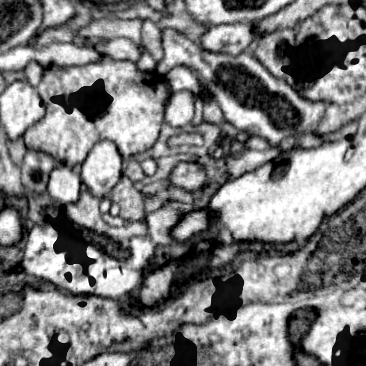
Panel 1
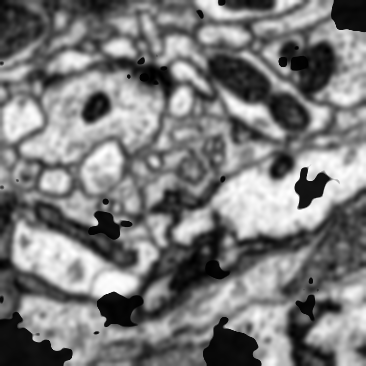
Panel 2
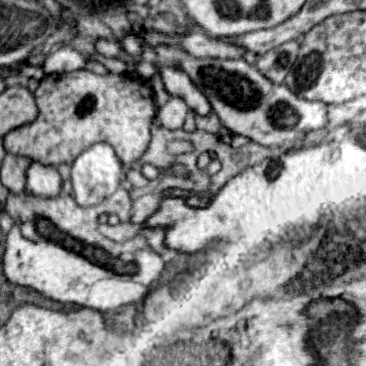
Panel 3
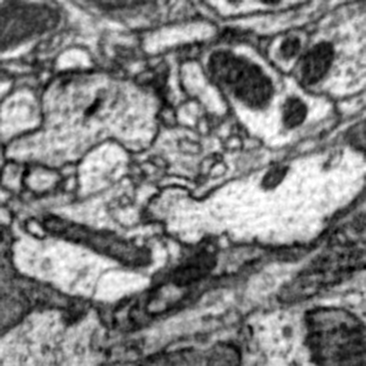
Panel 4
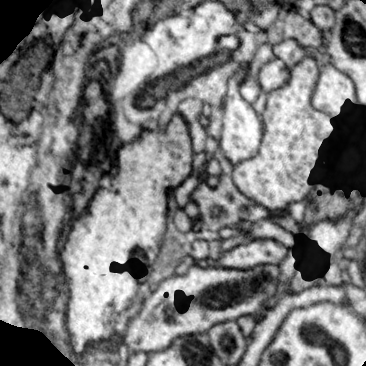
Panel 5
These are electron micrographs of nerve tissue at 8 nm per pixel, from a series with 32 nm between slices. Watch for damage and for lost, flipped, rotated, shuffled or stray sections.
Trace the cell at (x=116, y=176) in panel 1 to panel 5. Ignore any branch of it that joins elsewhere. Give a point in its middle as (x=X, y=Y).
(x=240, y=137)

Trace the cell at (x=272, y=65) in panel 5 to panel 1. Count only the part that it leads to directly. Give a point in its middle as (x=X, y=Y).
(x=64, y=185)

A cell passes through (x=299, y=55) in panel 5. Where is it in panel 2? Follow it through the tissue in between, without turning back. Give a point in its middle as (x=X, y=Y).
(x=25, y=174)

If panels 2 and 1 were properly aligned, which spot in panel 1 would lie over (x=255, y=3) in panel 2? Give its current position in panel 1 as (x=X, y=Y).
(x=251, y=3)

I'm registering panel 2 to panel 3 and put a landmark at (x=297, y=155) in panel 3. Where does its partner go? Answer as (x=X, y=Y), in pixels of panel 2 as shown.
(x=306, y=157)

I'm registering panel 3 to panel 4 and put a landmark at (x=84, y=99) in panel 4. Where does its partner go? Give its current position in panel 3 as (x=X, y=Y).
(x=77, y=97)

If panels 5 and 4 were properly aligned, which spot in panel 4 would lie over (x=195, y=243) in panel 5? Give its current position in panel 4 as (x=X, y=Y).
(x=229, y=151)

